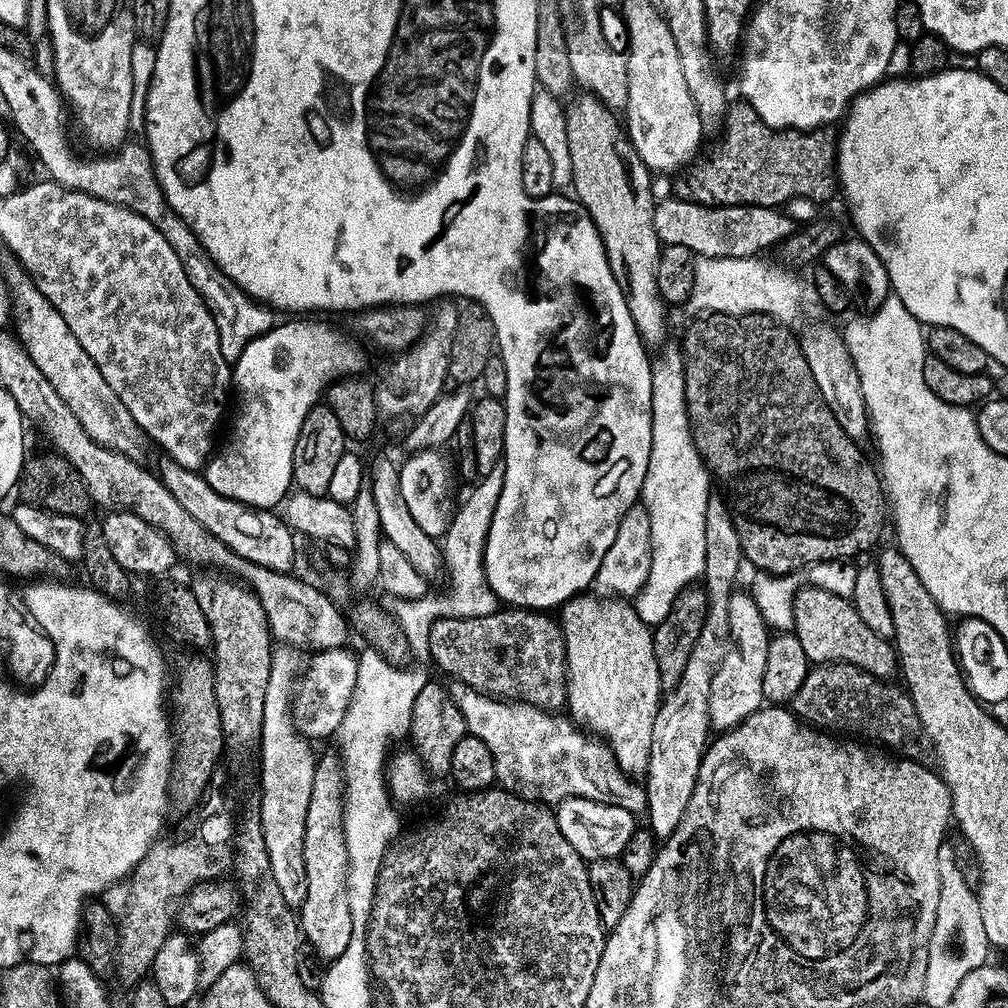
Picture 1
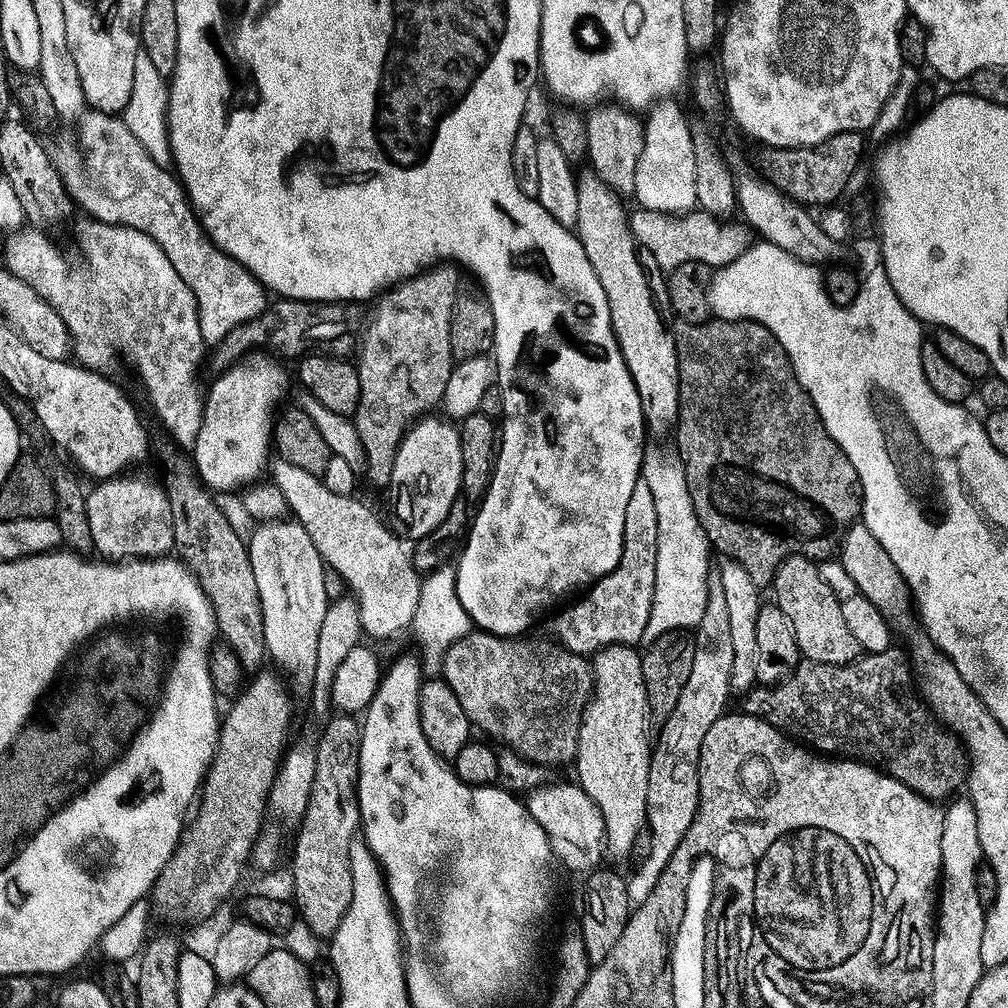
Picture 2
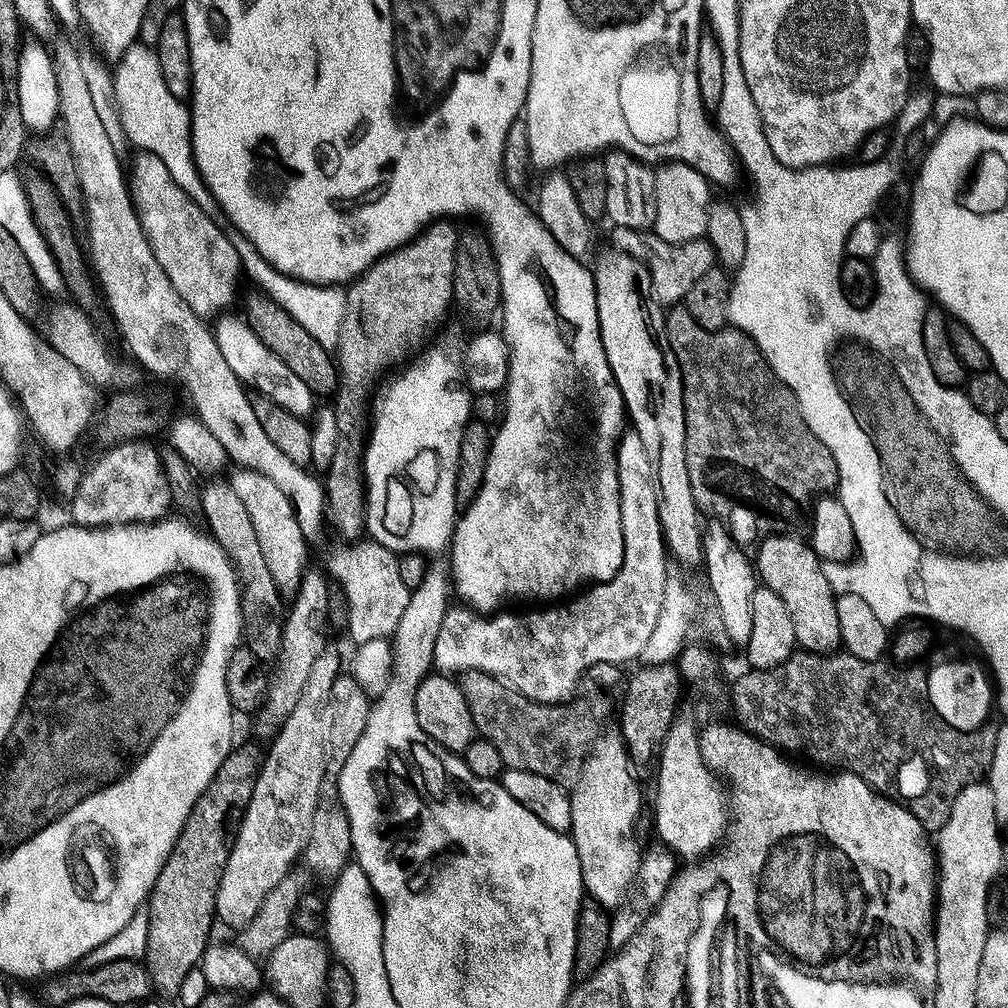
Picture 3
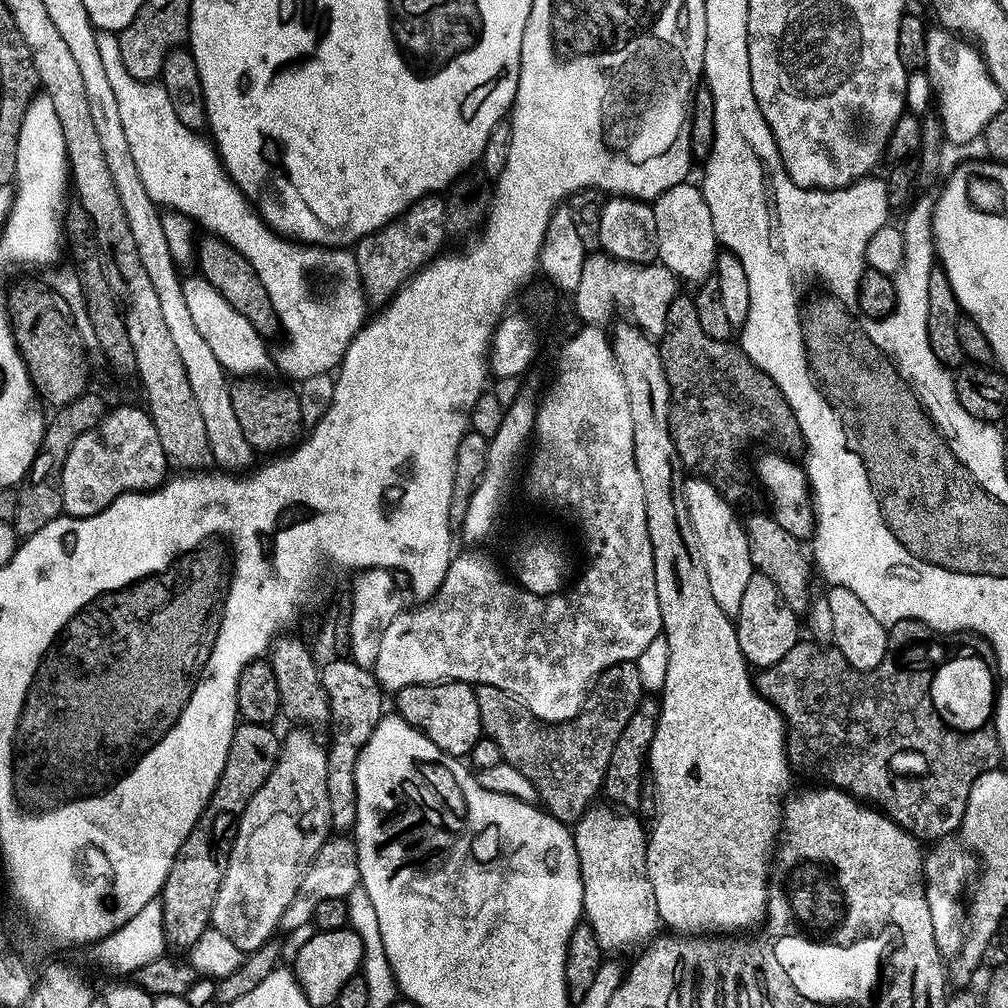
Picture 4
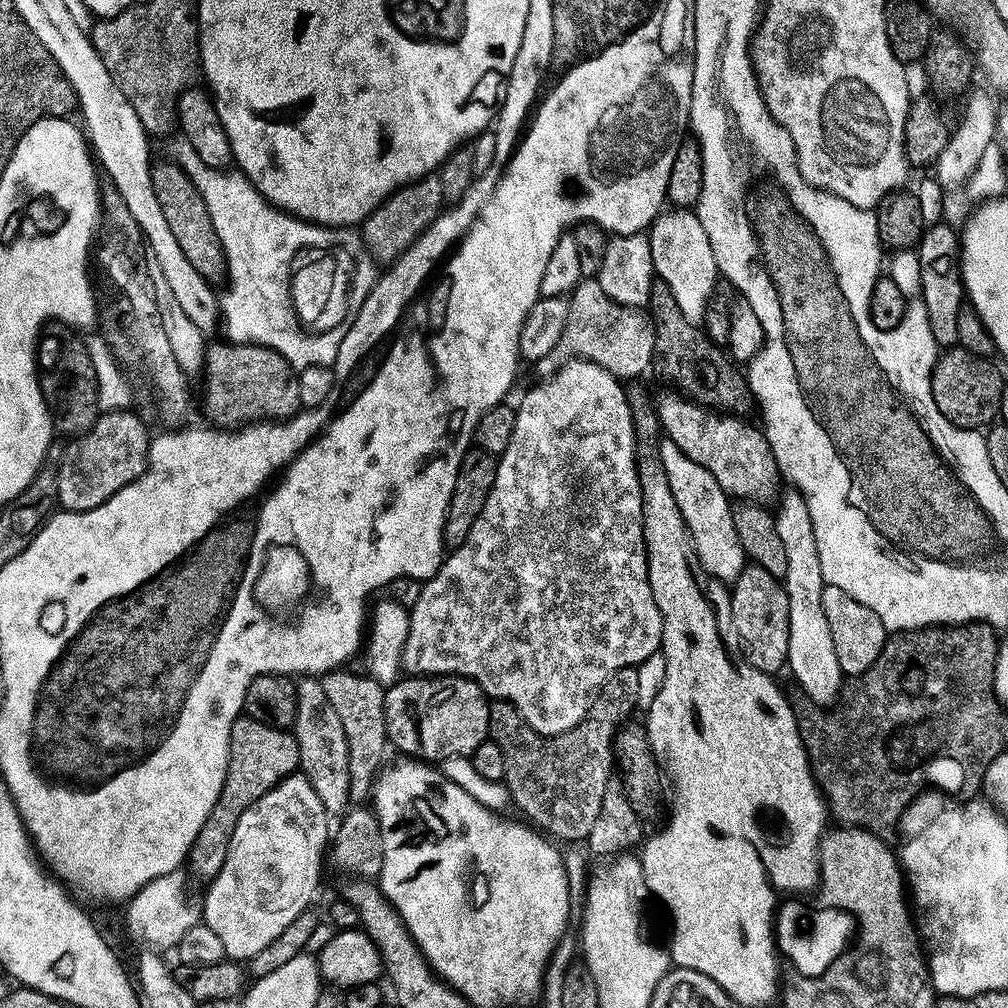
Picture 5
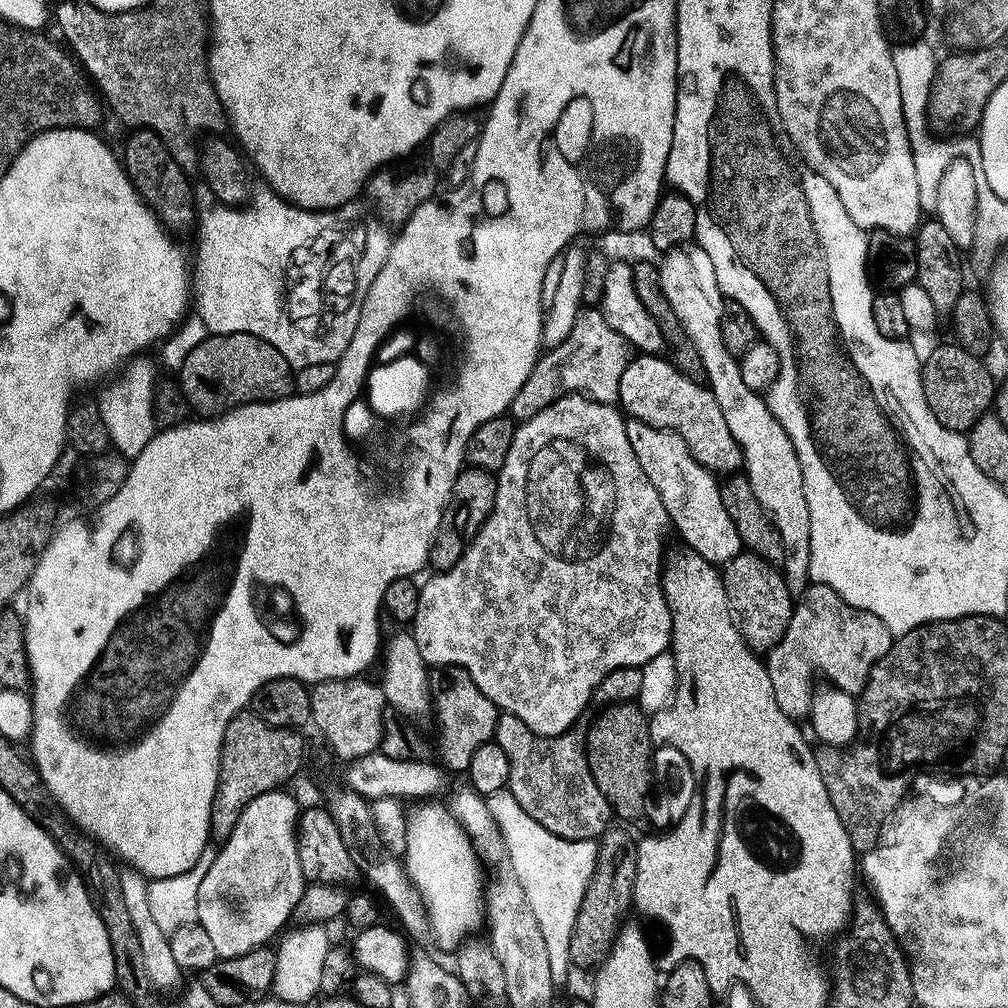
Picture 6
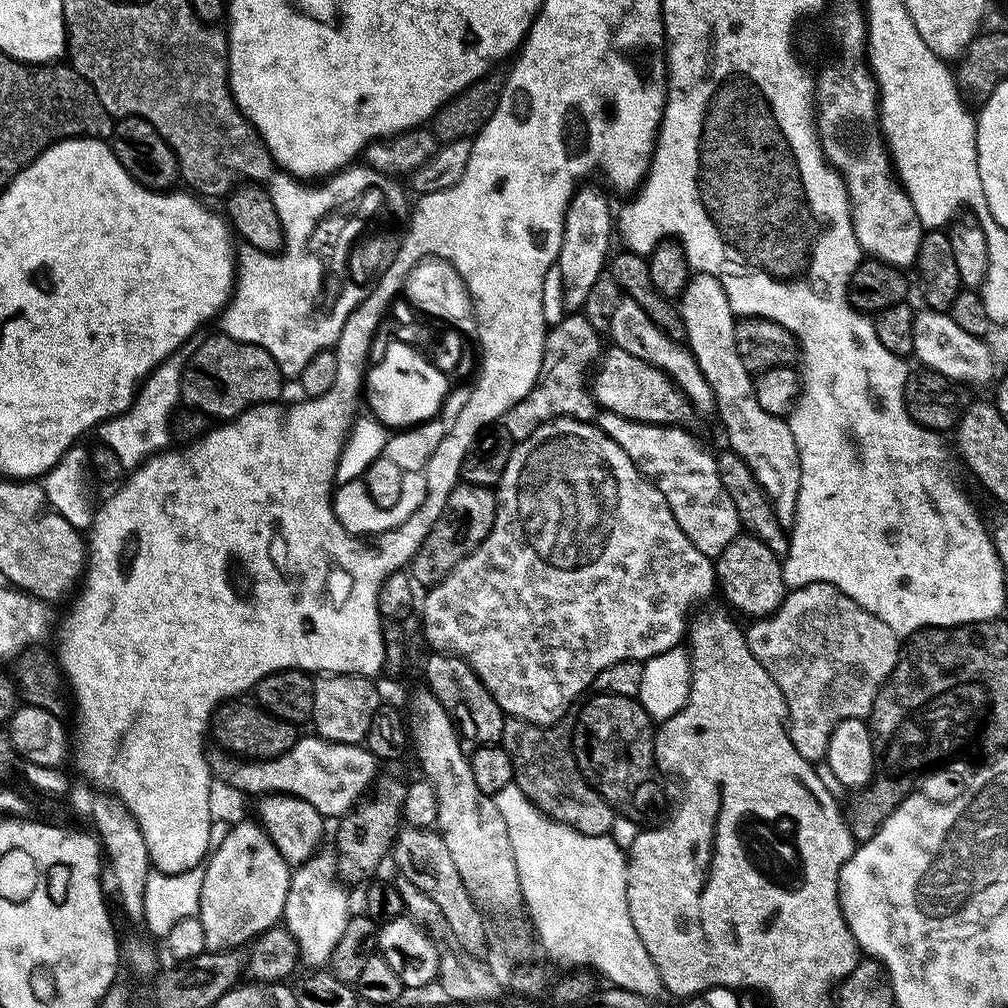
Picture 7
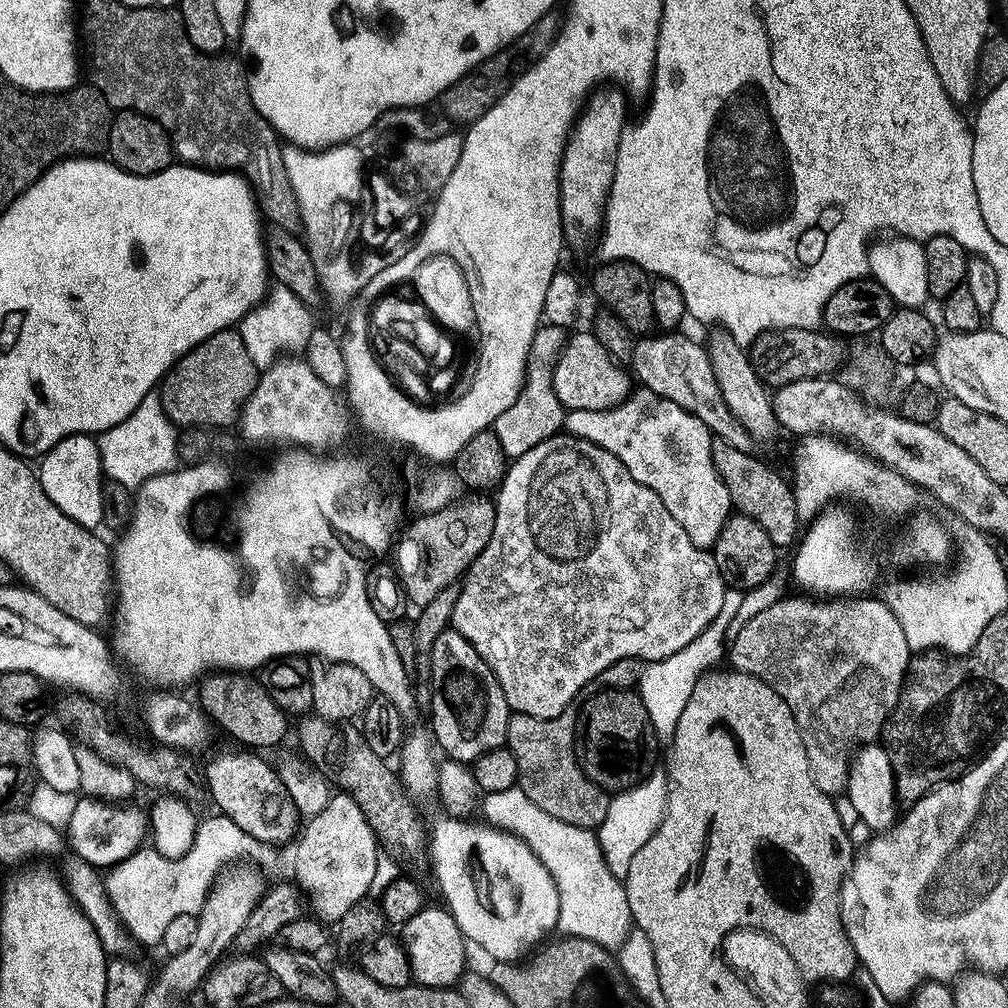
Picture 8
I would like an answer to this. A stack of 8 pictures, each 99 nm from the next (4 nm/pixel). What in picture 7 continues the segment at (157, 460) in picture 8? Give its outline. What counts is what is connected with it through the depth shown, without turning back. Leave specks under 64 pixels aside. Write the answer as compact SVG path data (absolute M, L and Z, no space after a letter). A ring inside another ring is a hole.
M203 331L196 332L189 340L182 342L174 354L170 354L159 364L154 371L145 378L140 385L136 399L122 415L110 416L103 424L99 425L99 443L105 448L114 450L118 462L125 470L135 470L144 461L165 451L173 439L172 417L181 403L180 387L182 386L182 374L188 364L188 357L198 350L198 346L206 336Z

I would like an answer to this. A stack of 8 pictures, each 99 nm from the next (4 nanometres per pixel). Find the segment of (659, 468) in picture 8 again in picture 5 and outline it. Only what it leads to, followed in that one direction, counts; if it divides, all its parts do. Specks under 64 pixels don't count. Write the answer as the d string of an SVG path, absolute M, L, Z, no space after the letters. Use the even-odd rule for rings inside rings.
M661 439L658 451L662 466L666 470L666 478L670 478L670 491L674 493L674 502L678 502L678 510L682 510L682 518L692 536L692 546L696 550L699 567L711 579L731 586L738 574L742 574L746 557L742 542L738 538L738 530L734 530L730 497L722 490L722 486L718 486L714 474L710 474L706 466L700 466L688 458L672 440Z

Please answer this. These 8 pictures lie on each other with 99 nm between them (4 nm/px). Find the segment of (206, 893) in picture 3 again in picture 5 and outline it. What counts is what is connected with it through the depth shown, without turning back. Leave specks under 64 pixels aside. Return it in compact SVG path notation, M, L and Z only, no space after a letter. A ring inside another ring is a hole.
M243 714L236 717L230 730L228 769L222 794L218 794L214 810L210 810L202 830L198 830L198 838L194 838L192 849L188 851L186 864L192 867L194 875L201 876L204 882L211 882L218 875L226 862L230 838L234 838L234 826L238 826L238 818L242 818L244 811L259 796L265 796L275 784L293 775L300 767L298 742L291 731L266 726L266 722L258 722Z

